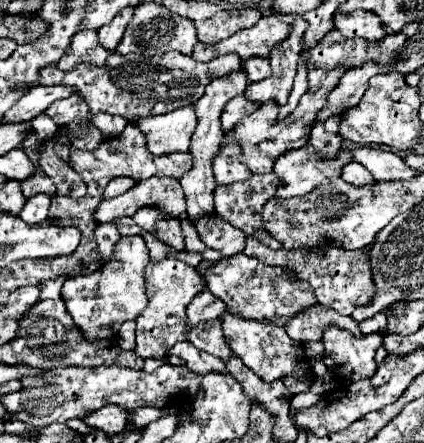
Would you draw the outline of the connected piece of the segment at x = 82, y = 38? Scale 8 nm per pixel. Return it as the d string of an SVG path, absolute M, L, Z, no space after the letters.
M82 30L76 32L70 40L70 48L68 48L68 62L58 62L58 68L62 66L70 66L74 68L80 62L90 62L90 64L104 64L106 58L110 56L110 52L106 52L100 44L98 44L98 36L94 30Z

